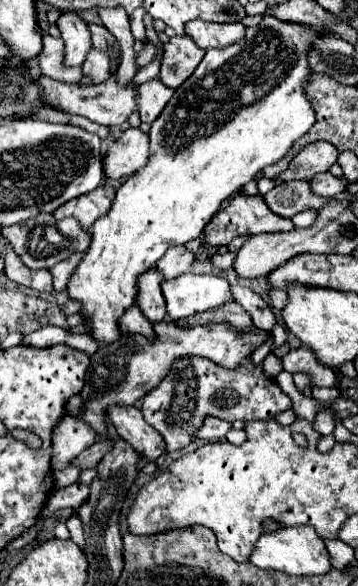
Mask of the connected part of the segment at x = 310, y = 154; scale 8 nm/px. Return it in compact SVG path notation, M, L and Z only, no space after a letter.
M314 142L312 146L304 146L288 164L288 168L278 176L278 180L282 182L290 182L290 180L312 180L318 172L326 172L334 162L338 160L338 150L330 144L330 142Z

